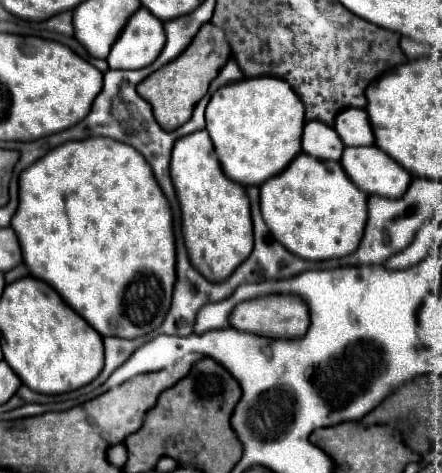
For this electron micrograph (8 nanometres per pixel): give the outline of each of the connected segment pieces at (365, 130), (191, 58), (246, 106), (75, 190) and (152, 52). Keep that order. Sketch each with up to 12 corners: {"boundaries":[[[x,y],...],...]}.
{"boundaries":[[[342,110],[334,130],[344,146],[372,146],[366,110]],[[204,24],[176,60],[138,84],[164,130],[192,116],[228,58]],[[272,76],[222,86],[206,130],[222,172],[262,186],[300,150],[304,106]],[[138,150],[22,170],[30,276],[98,334],[158,328],[170,206]],[[140,8],[106,62],[138,70],[164,48],[162,22]]]}

